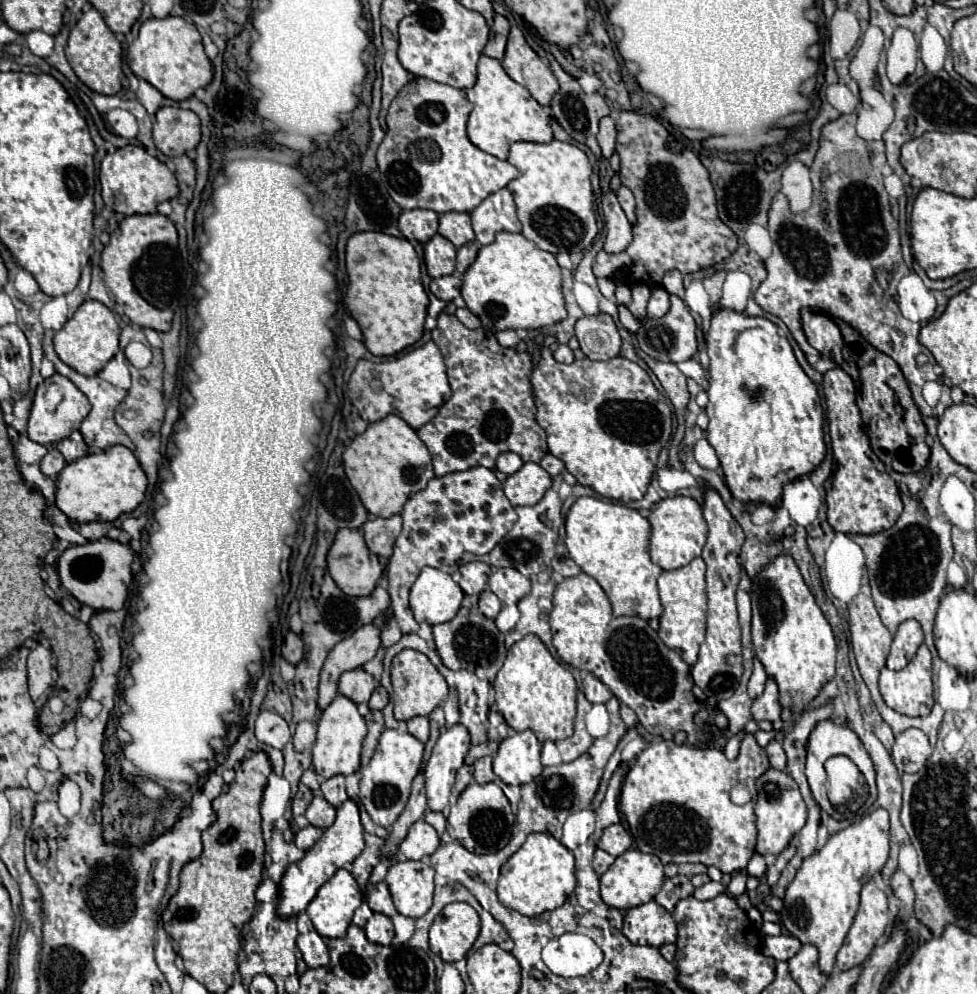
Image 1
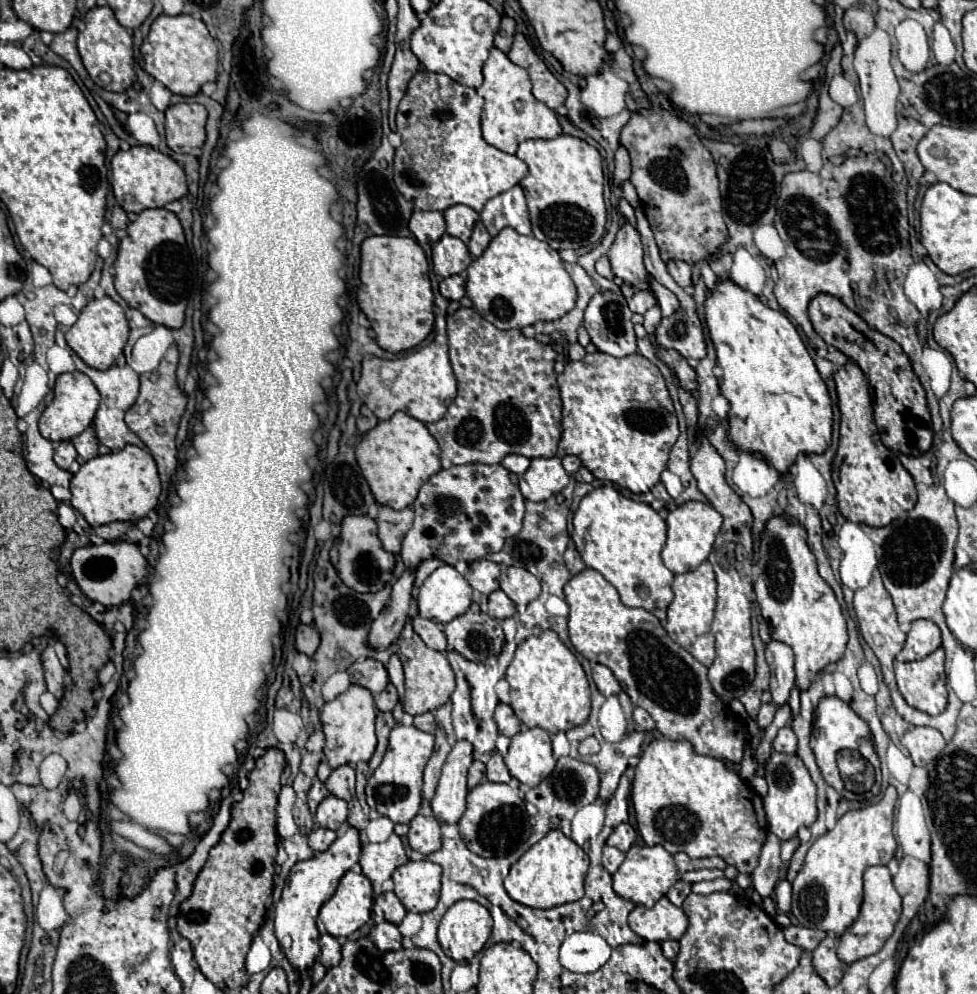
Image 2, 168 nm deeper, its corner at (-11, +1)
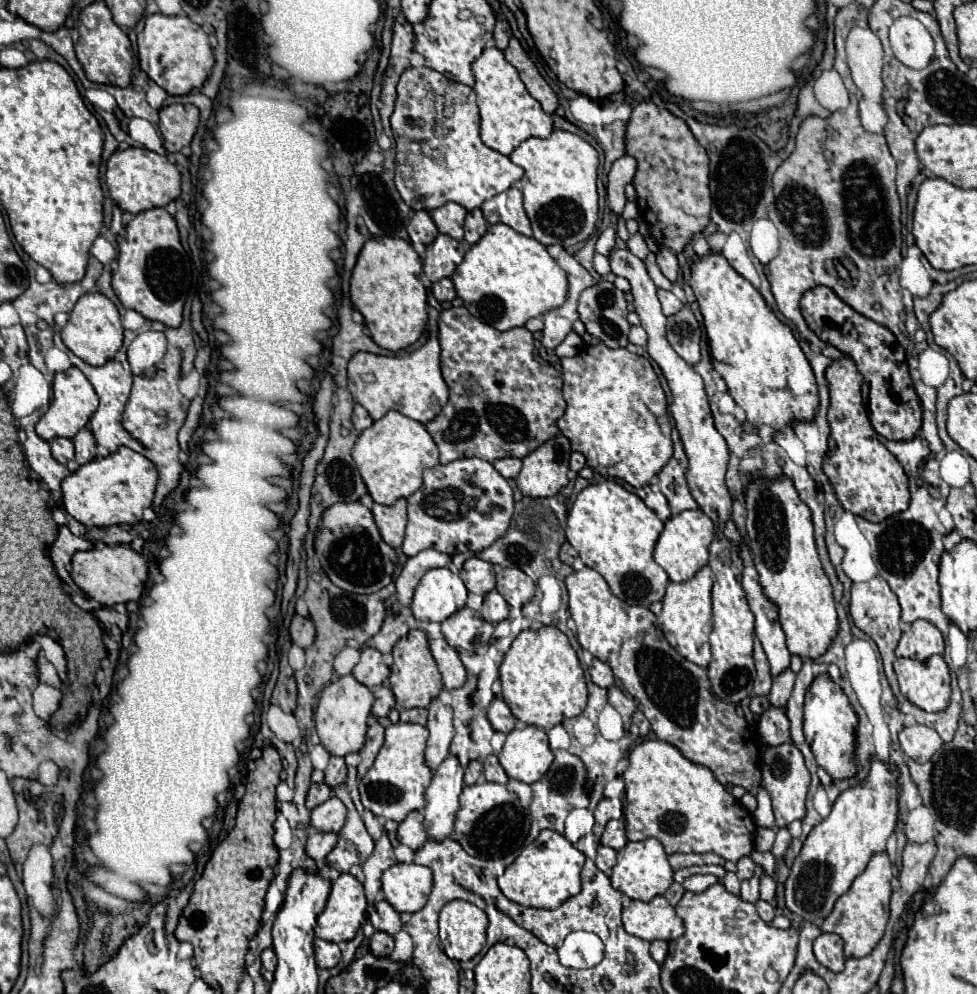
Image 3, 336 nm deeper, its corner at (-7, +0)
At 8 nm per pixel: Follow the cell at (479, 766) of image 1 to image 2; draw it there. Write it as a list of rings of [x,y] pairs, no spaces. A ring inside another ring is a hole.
[[[494,753],[488,759],[484,759],[484,763],[486,763],[486,779],[488,781],[498,781],[498,783],[510,783],[512,781],[512,775],[504,765],[502,755]]]

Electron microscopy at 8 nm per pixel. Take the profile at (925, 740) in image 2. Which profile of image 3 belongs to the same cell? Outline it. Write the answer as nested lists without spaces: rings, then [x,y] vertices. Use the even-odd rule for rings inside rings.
[[[916,724],[900,732],[900,746],[908,758],[916,762],[928,762],[934,756],[934,752],[940,750],[942,738],[936,730]]]

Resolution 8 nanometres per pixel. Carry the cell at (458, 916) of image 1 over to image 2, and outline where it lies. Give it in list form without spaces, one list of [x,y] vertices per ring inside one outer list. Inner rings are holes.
[[[456,901],[442,917],[438,941],[454,961],[472,959],[492,931],[492,915],[476,901]]]

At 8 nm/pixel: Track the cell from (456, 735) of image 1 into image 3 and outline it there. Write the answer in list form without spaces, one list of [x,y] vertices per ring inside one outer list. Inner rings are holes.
[[[448,756],[432,776],[430,786],[424,792],[424,828],[436,842],[446,840],[452,834],[456,812],[460,808],[458,796],[464,788],[464,772],[456,758]]]

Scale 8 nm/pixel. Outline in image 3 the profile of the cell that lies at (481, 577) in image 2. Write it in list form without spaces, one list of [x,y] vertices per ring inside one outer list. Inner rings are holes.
[[[478,556],[468,558],[458,574],[460,574],[462,582],[466,584],[468,592],[474,592],[474,594],[482,594],[484,596],[484,594],[488,594],[490,590],[496,588],[492,564],[490,562],[484,562]]]

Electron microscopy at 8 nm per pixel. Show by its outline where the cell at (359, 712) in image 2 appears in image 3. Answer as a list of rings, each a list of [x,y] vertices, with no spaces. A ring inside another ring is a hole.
[[[352,674],[334,678],[332,682],[328,682],[316,706],[316,732],[318,732],[320,744],[330,754],[336,754],[336,756],[358,752],[360,746],[364,746],[372,702],[374,702],[372,692],[364,684],[360,684]]]

